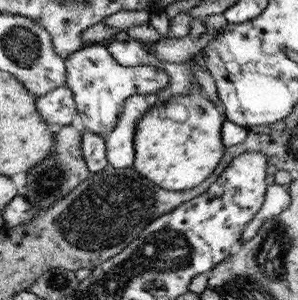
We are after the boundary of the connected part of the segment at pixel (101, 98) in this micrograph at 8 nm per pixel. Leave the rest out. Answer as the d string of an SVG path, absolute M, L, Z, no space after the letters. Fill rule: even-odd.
M107 43L82 47L65 59L66 81L77 108L77 125L101 136L114 129L123 113L126 99L132 95L158 93L171 83L170 75L161 66L123 66L112 57Z

